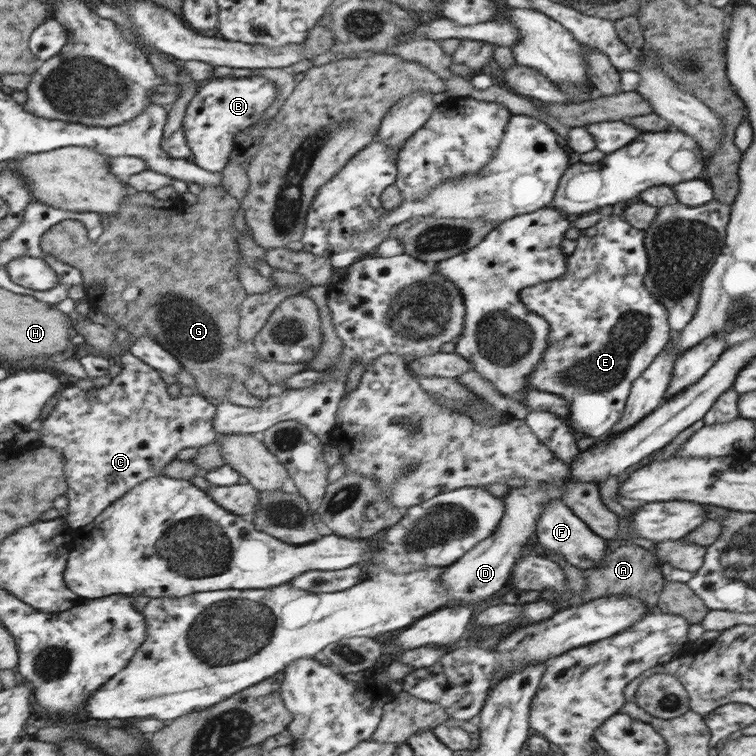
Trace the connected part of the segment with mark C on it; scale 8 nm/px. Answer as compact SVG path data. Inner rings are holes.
M128 349L122 352L124 370L104 387L84 390L72 384L64 389L55 410L44 421L40 430L44 447L56 448L66 456L66 474L70 485L69 514L67 522L74 529L82 529L93 524L108 508L124 499L128 493L148 480L167 474L167 469L178 460L180 452L186 448L202 448L219 440L216 430L216 415L219 406L208 402L204 394L172 396L168 382L159 370L144 362Z

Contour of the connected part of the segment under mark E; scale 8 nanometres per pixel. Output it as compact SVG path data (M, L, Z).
M612 214L604 217L598 224L581 231L576 240L576 248L570 258L568 258L569 270L564 277L536 284L536 286L528 286L528 288L520 290L520 299L524 302L524 305L530 311L544 317L548 321L548 325L550 325L548 348L544 350L539 367L530 374L528 388L551 392L568 400L568 407L570 407L568 419L572 419L572 425L576 427L576 431L580 431L582 436L602 437L611 432L611 429L619 423L620 418L624 414L624 408L627 406L626 402L631 394L631 389L634 387L635 380L651 366L652 362L655 362L656 355L662 354L667 344L671 342L673 332L671 330L670 313L664 307L664 304L660 303L660 300L656 299L652 292L646 289L646 285L643 283L650 267L649 253L646 252L646 247L644 246L645 236L646 231L644 229L637 229L623 218L621 214Z

